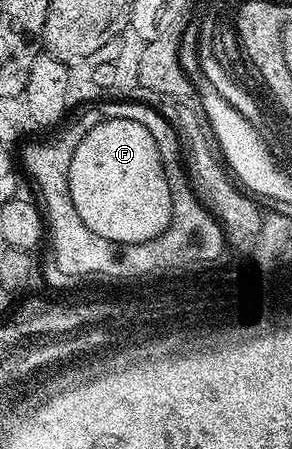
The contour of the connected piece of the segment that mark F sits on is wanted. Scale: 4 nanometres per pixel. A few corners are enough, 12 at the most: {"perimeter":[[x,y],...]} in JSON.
{"perimeter":[[107,119],[70,162],[78,216],[110,242],[154,240],[171,190],[154,136]]}

